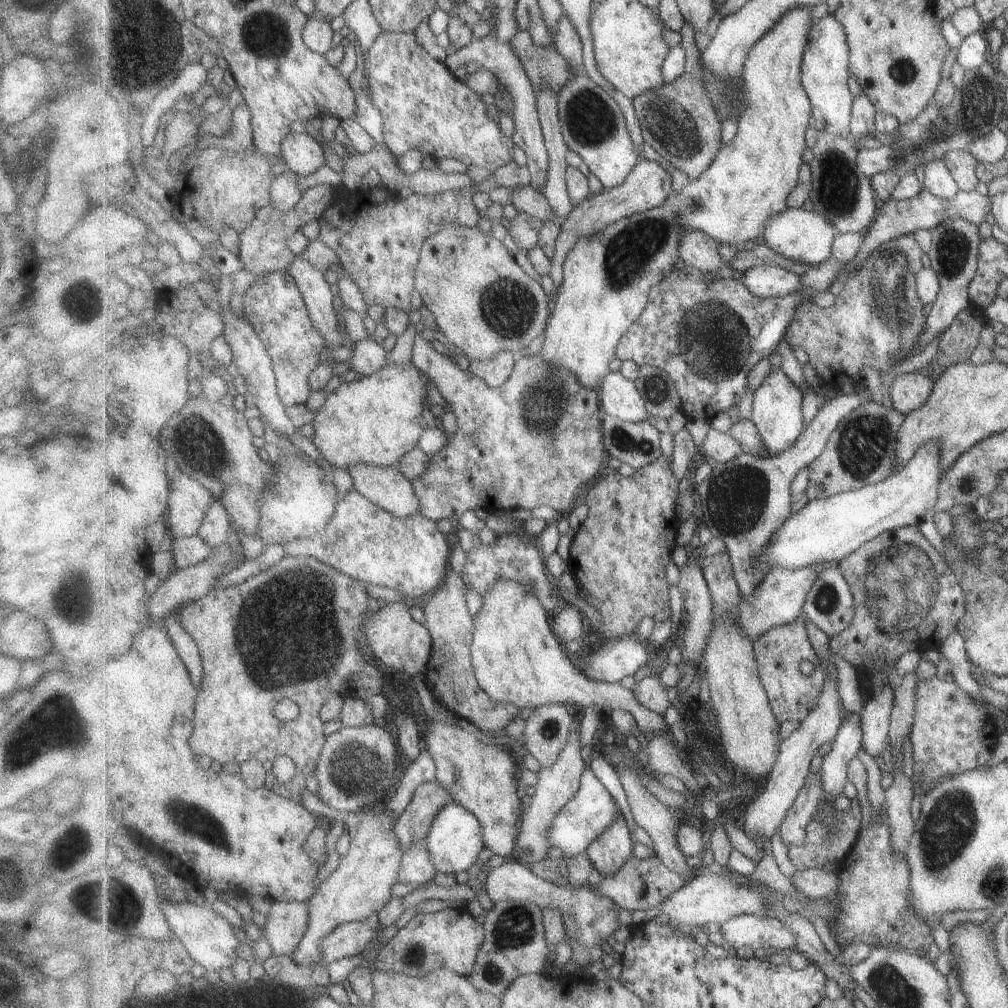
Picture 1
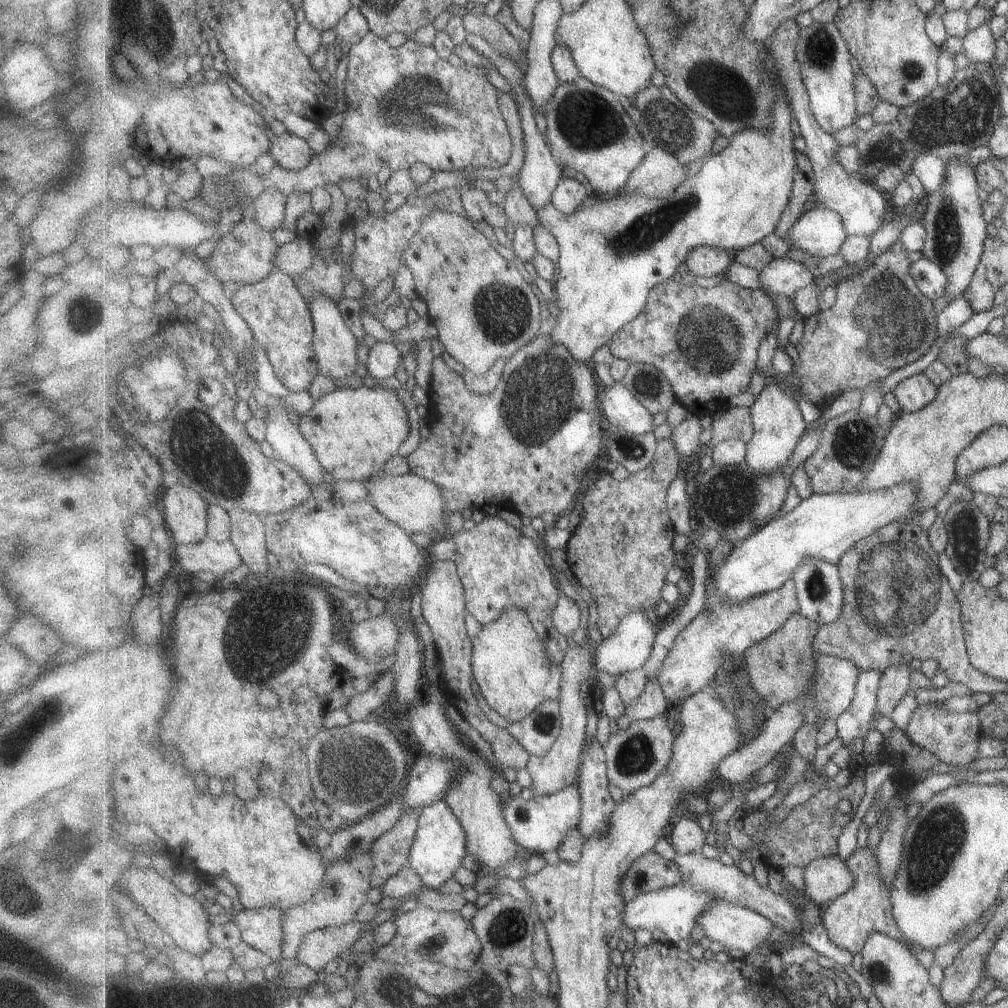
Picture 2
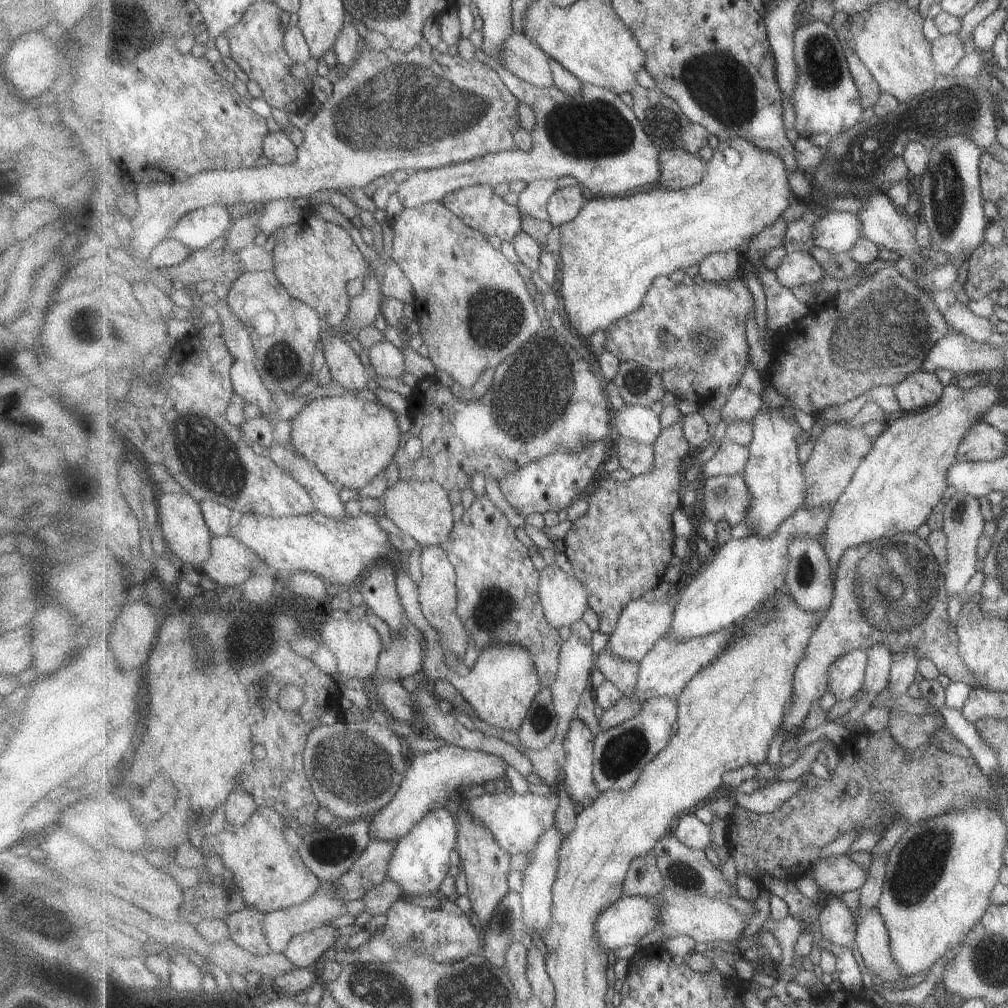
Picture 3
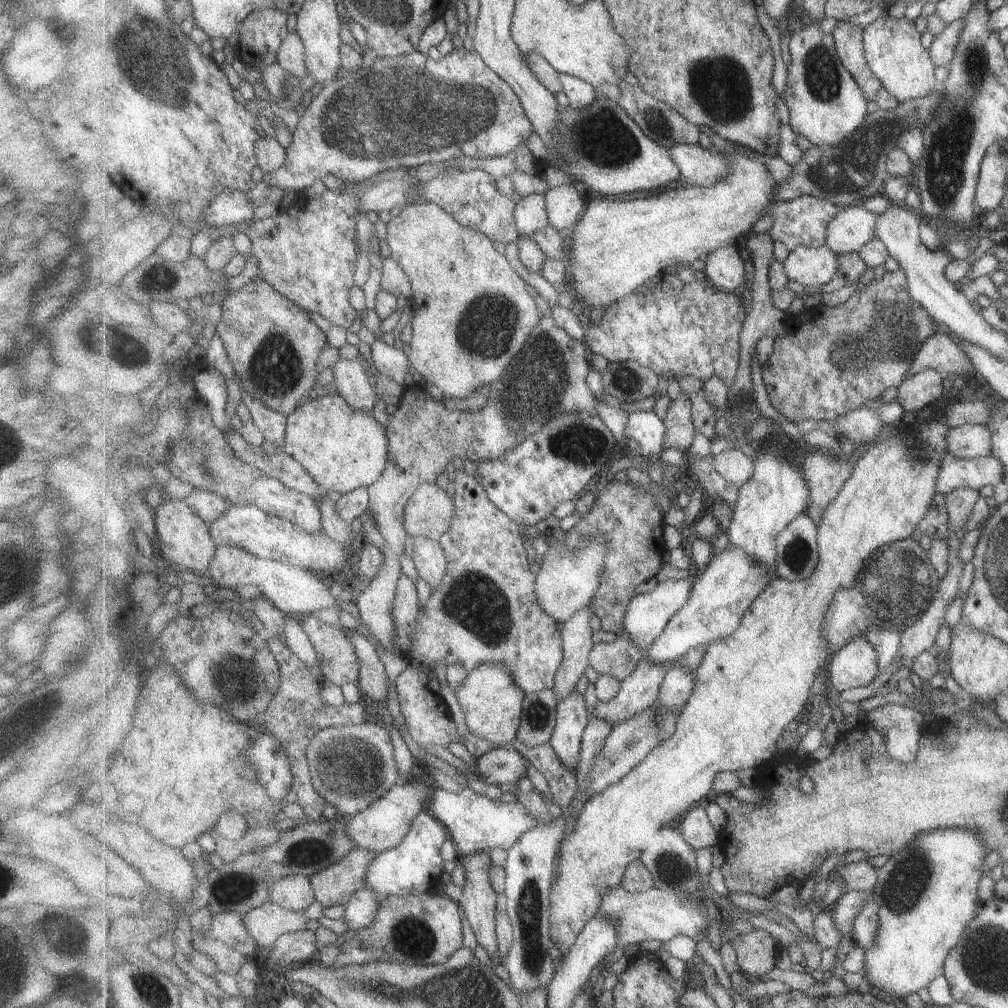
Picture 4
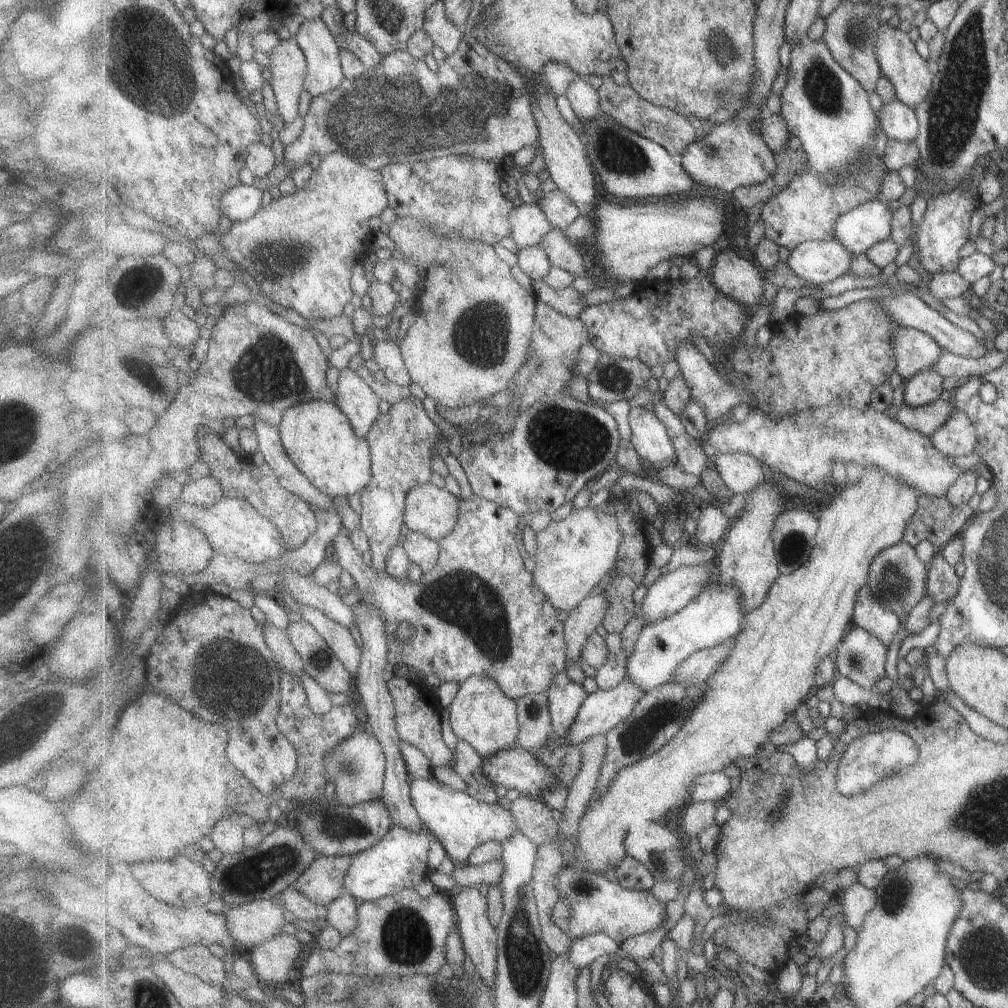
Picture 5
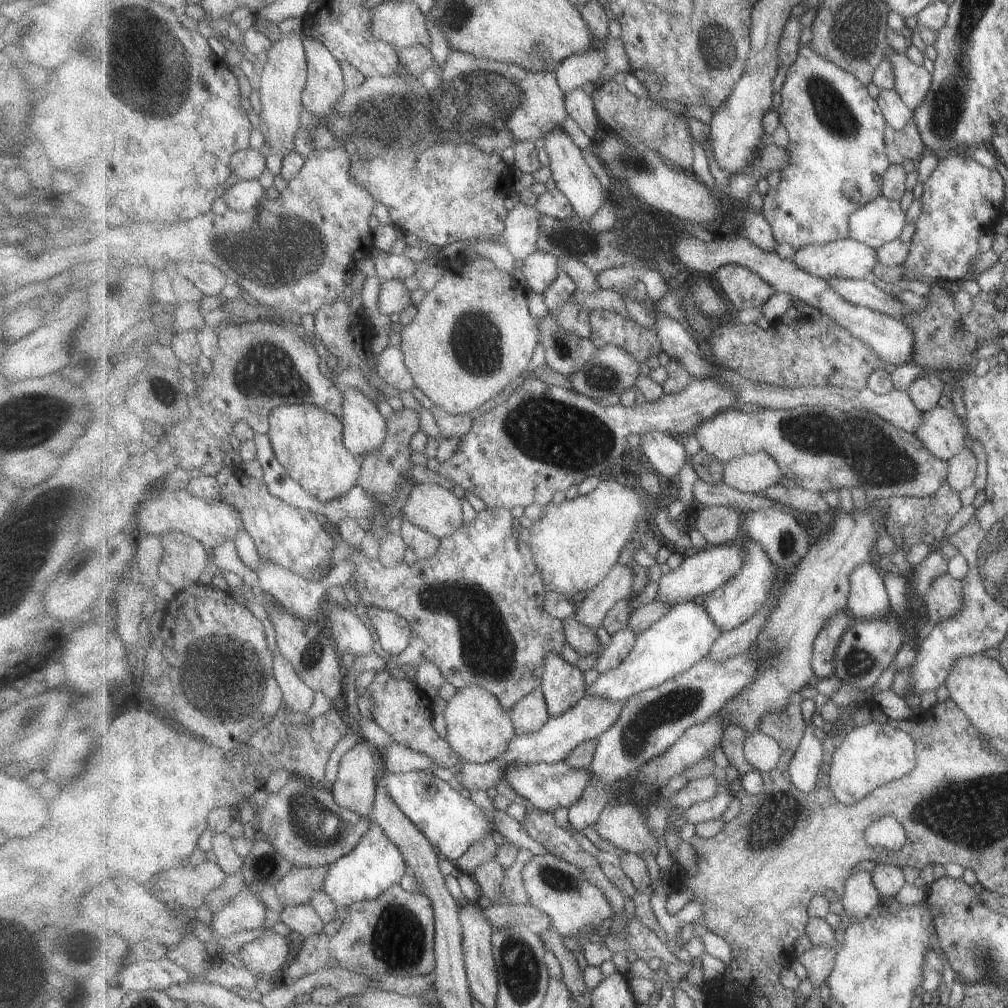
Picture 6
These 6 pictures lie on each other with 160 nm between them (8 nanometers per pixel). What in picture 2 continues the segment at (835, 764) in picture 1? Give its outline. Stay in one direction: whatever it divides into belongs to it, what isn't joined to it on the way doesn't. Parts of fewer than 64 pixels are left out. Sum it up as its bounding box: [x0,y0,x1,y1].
[838,670,883,746]

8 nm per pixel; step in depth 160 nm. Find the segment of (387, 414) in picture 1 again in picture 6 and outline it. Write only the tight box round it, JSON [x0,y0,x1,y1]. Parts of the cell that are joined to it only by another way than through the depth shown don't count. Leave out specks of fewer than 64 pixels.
[268,404,364,501]

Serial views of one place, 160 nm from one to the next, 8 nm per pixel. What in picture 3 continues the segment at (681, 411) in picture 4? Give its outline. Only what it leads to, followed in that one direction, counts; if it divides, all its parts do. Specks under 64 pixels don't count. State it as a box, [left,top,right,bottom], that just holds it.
[563,418,694,635]

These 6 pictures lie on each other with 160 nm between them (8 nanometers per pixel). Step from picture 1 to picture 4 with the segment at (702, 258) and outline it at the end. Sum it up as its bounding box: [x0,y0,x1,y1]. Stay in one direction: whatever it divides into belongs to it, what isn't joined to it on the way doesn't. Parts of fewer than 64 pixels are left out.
[705,245,747,292]

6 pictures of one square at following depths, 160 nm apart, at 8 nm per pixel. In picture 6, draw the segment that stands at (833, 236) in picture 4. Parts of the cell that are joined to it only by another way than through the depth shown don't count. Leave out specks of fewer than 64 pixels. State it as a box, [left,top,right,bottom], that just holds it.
[849,194,907,249]

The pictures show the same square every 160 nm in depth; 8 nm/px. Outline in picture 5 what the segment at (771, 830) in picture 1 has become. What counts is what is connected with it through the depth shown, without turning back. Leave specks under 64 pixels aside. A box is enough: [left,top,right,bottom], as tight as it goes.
[835,625,888,689]

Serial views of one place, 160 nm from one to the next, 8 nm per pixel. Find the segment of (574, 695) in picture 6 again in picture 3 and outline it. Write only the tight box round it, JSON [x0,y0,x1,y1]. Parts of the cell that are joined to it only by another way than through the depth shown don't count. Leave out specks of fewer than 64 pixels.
[563,716,603,809]

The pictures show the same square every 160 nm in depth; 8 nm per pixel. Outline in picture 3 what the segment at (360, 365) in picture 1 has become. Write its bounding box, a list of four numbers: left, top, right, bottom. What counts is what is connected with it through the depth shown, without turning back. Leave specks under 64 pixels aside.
[369,341,406,379]

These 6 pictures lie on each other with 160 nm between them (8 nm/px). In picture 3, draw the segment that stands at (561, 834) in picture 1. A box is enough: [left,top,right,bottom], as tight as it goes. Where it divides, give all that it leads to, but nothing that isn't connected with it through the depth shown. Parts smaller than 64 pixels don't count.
[461,789,562,855]

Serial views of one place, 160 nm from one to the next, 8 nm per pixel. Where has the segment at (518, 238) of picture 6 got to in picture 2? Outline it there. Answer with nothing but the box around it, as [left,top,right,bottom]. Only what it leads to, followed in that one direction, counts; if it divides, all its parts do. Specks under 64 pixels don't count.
[466,32,564,210]

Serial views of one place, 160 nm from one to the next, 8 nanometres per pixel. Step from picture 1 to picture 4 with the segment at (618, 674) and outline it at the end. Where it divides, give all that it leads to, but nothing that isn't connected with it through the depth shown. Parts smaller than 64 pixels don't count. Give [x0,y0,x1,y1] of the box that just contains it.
[623,571,695,652]

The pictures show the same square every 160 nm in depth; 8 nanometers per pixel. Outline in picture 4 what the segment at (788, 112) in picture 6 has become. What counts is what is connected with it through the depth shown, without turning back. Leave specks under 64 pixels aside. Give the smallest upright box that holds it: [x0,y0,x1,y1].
[767,22,868,251]

